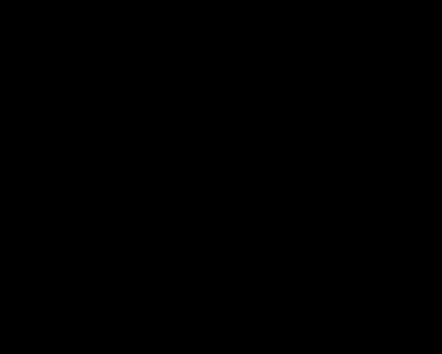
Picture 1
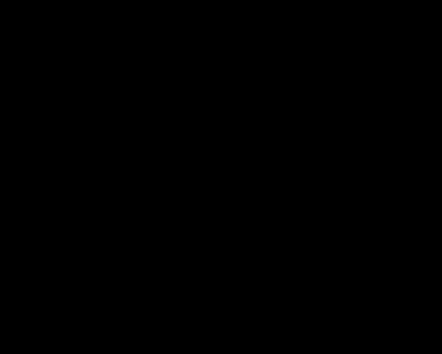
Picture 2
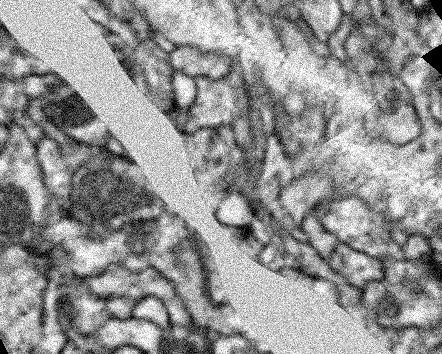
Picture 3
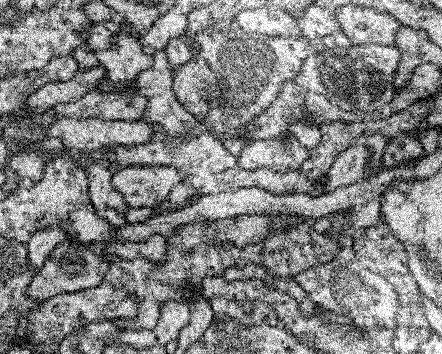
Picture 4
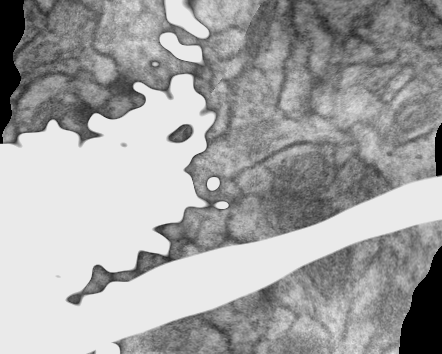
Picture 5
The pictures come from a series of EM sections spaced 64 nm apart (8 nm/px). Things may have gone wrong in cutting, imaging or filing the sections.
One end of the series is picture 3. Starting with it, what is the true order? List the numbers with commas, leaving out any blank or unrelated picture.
3, 4, 5

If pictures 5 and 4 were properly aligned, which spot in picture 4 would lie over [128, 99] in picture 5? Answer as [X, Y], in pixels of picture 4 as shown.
[198, 281]

